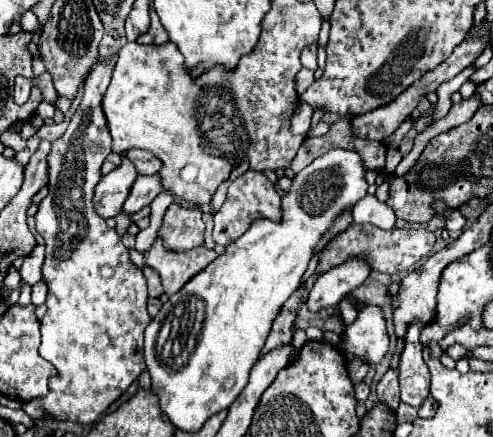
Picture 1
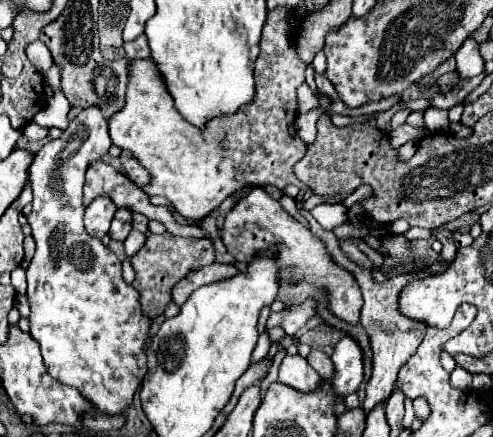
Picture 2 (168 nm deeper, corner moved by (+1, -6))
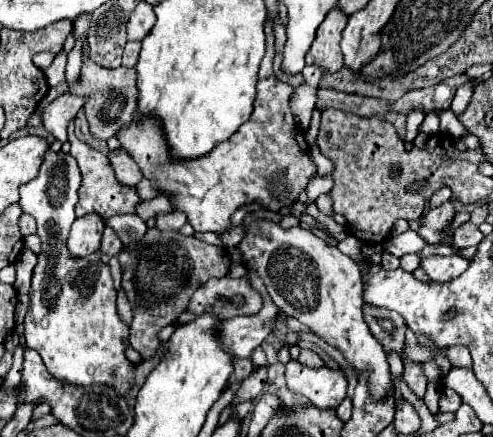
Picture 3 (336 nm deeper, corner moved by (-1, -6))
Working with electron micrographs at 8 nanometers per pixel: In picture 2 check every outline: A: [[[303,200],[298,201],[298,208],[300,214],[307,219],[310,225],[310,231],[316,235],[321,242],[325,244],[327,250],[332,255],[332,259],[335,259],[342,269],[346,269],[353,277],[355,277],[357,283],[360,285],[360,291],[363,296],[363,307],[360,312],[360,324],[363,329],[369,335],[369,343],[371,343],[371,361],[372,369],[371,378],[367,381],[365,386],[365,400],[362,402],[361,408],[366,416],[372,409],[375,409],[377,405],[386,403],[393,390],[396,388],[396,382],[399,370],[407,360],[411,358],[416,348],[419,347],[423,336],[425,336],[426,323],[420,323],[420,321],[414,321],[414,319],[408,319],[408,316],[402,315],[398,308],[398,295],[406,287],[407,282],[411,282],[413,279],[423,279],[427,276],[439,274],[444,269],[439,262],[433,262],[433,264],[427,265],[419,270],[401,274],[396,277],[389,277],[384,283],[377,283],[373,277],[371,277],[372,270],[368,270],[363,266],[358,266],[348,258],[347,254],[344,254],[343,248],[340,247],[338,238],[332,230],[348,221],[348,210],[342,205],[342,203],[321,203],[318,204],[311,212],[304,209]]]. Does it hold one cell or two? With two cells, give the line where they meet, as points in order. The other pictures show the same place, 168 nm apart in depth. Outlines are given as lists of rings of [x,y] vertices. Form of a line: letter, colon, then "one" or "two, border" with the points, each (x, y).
A: two, border (310, 212), (324, 228), (331, 231)

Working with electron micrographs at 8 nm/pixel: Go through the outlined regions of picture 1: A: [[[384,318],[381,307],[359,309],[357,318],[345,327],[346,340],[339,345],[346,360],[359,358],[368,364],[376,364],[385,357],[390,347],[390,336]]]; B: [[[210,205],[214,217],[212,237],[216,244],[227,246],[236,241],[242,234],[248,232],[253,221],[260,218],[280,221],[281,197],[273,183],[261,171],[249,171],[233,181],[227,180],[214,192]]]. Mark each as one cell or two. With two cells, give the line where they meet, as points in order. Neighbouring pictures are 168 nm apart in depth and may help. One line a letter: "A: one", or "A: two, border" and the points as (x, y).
A: one
B: two, border (229, 180), (226, 190), (227, 195), (223, 203), (213, 214)

